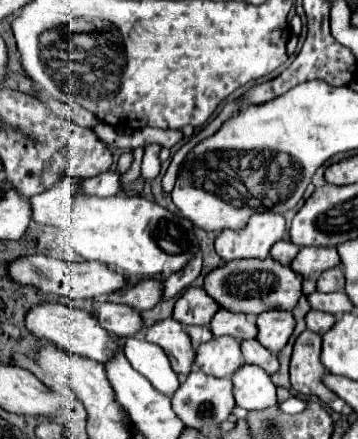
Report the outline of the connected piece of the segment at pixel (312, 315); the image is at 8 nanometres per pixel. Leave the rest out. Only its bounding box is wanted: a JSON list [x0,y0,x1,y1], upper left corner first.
[306,310,336,334]

